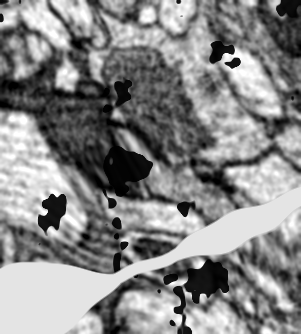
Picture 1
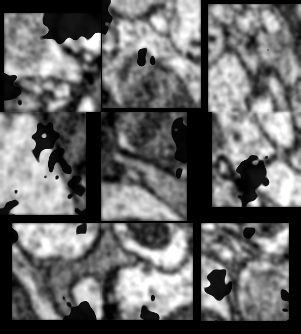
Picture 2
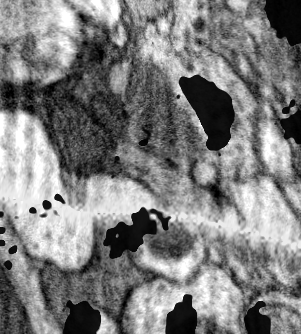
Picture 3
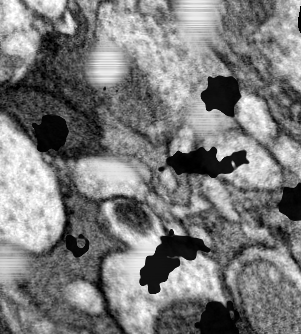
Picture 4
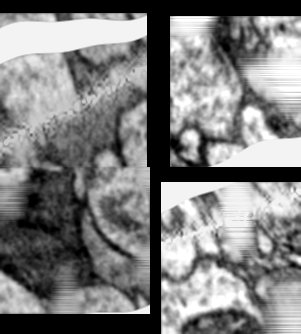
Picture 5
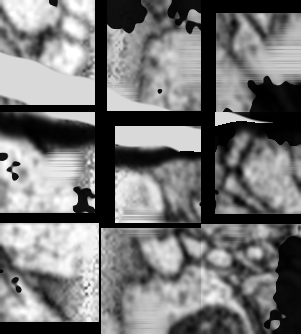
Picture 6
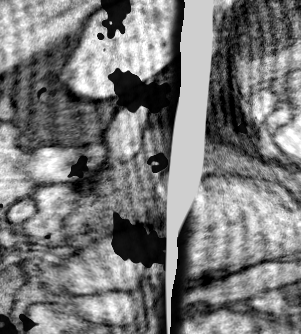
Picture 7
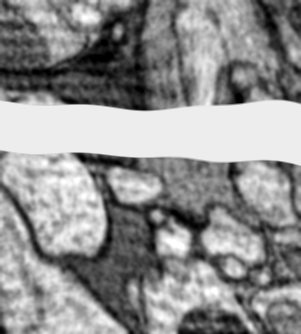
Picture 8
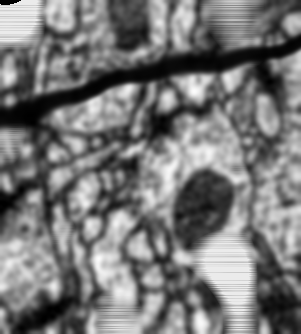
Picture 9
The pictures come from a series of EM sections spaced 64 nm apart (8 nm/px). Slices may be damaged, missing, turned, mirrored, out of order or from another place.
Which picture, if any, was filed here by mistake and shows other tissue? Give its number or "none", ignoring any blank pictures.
9

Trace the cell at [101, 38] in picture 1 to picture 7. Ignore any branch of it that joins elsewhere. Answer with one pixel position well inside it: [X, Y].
[267, 148]

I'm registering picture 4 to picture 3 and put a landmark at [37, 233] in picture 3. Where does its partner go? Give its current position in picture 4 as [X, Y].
[0, 217]

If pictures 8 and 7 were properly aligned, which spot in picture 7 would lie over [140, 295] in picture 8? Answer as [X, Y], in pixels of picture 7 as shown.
[0, 120]

